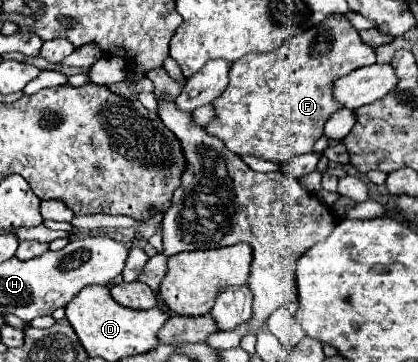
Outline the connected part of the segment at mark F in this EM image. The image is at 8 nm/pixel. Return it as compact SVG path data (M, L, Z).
M330 18L330 20L318 24L316 28L310 28L310 30L306 30L306 32L302 32L302 34L296 34L296 36L290 36L290 38L288 38L278 50L274 50L274 52L268 52L268 54L248 54L248 56L240 58L238 62L234 62L232 68L230 68L230 84L228 84L228 88L220 94L220 98L216 98L216 100L212 102L216 116L214 116L214 120L212 120L208 126L204 126L204 130L206 130L210 136L220 138L220 140L226 144L226 148L228 148L230 152L238 154L238 156L256 156L256 158L262 158L262 160L268 160L268 162L274 162L274 164L286 164L286 162L290 162L290 160L292 160L294 156L298 156L298 154L310 154L312 148L314 148L314 142L316 142L316 140L322 136L322 132L324 132L326 120L328 120L334 112L340 110L340 104L332 98L332 90L330 90L330 88L332 88L332 80L336 80L338 76L344 76L344 74L348 74L348 72L352 72L352 70L356 70L356 68L360 68L360 66L374 64L374 62L376 62L374 48L366 46L366 44L360 40L358 30L356 30L352 24L350 24L348 20L344 20L344 18Z

